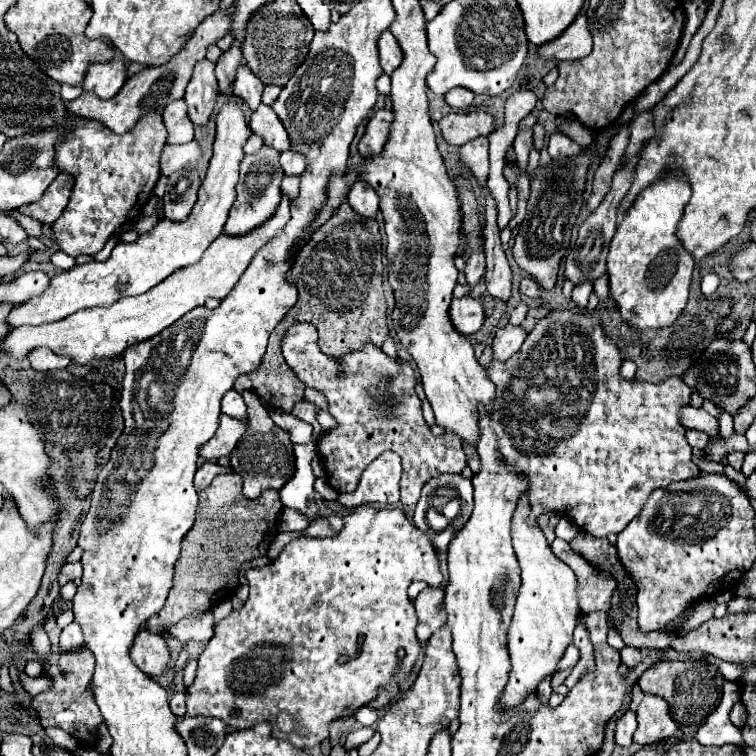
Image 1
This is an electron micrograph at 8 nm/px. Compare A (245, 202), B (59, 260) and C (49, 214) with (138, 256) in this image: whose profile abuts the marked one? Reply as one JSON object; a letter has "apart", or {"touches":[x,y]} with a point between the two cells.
{"A":{"touches":[235,191]},"B":{"touches":[69,268]},"C":"apart"}

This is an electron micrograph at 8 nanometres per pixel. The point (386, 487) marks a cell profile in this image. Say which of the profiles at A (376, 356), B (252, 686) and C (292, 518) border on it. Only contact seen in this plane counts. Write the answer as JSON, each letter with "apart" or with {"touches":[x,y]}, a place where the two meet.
{"A":{"touches":[371,462]},"B":{"touches":[374,504]},"C":"apart"}

